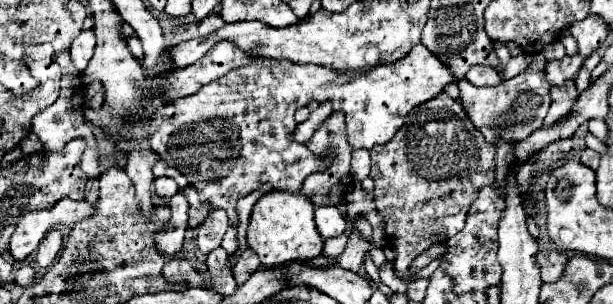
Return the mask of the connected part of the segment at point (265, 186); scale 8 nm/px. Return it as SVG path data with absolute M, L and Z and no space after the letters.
M262 183L256 191L240 197L240 201L236 203L236 213L238 213L238 235L236 235L236 241L238 241L238 249L228 255L228 267L232 269L240 257L240 253L248 247L248 241L246 241L246 231L248 231L248 223L250 223L250 213L252 213L252 207L256 205L256 201L266 193L266 191L272 191L272 185L270 183Z

